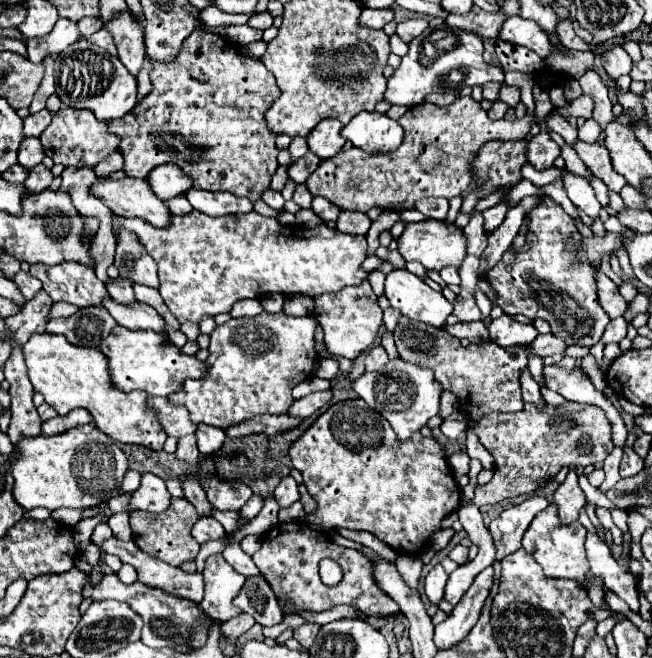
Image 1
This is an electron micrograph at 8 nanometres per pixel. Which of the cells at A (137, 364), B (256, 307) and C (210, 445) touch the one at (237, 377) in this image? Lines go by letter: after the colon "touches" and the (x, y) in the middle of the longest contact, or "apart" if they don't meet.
A: touches (193, 379)
B: touches (247, 315)
C: touches (211, 425)

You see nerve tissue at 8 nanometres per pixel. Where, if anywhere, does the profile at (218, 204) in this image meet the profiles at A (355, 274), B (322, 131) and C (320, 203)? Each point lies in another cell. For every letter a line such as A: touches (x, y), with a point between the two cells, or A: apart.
A: touches (221, 215)
B: apart
C: apart

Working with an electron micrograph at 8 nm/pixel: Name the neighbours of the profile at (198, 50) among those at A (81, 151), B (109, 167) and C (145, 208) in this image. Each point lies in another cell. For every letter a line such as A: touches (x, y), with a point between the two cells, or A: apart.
A: touches (113, 134)
B: touches (122, 158)
C: touches (136, 178)

